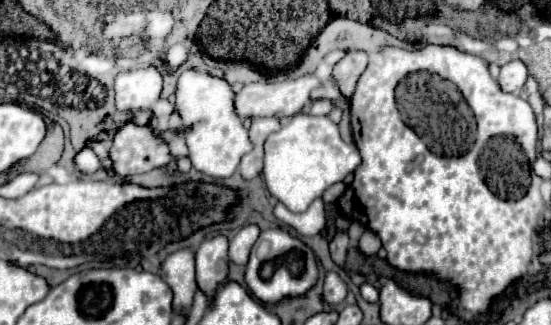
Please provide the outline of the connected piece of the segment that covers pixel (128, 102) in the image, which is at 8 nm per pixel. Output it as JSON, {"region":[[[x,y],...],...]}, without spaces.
{"region":[[[138,68],[116,76],[116,108],[124,112],[150,108],[162,90],[162,76],[158,68]]]}

